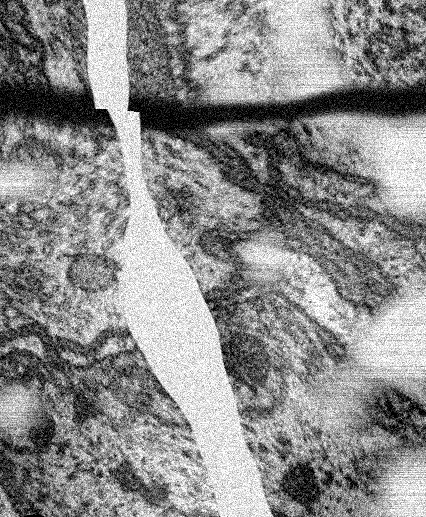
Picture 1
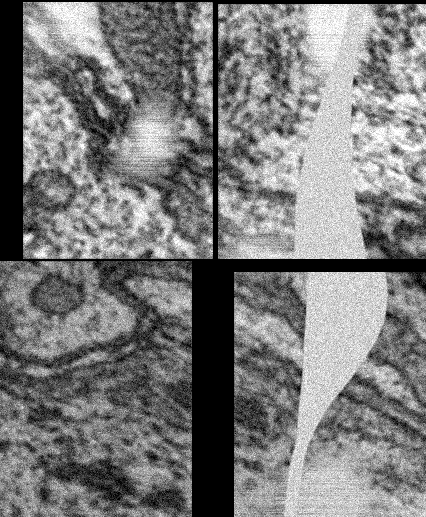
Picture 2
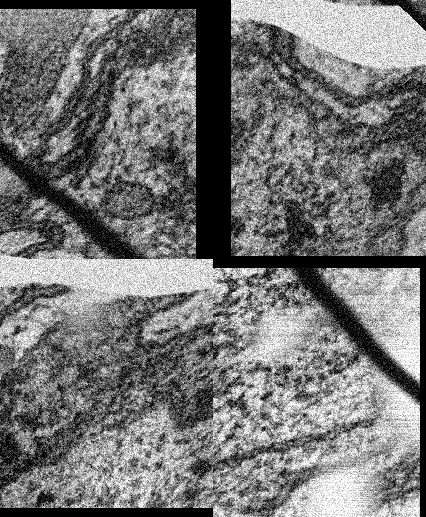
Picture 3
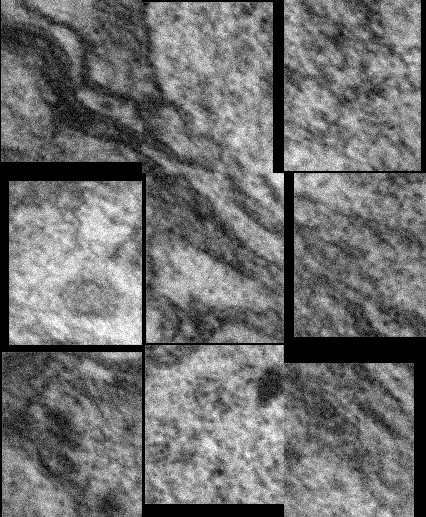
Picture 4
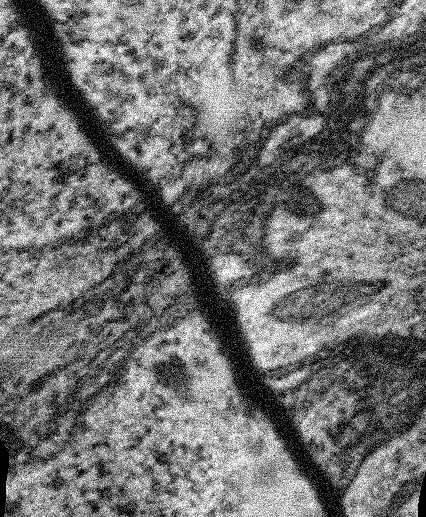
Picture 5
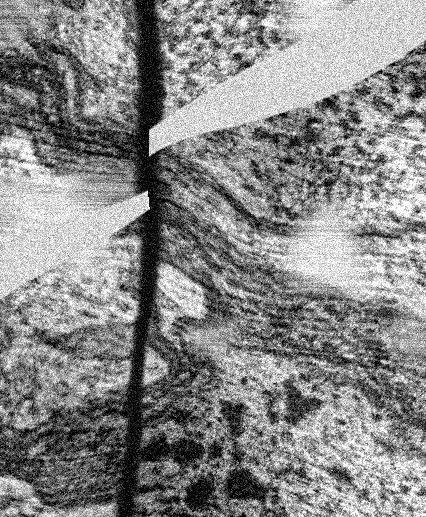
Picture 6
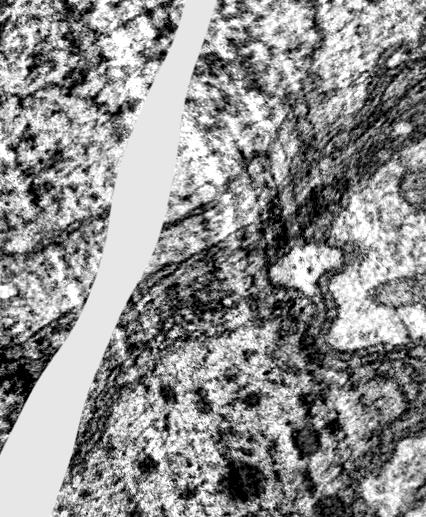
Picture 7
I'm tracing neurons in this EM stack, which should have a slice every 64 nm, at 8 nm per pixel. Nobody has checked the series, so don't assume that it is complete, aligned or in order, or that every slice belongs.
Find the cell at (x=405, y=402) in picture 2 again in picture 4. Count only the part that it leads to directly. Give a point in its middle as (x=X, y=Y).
(x=195, y=280)

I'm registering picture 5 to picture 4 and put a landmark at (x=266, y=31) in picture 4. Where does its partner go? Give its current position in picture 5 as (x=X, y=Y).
(x=122, y=53)

